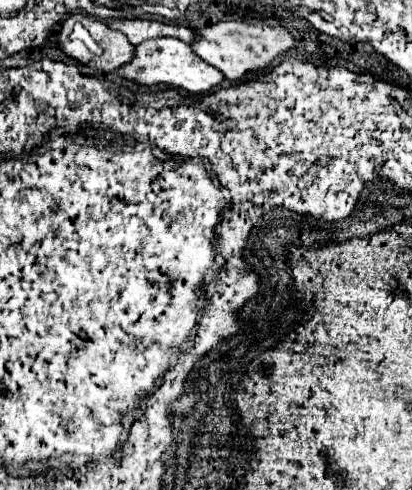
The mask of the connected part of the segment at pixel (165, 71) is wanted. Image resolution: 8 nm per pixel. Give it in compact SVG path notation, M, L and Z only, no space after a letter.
M151 38L149 42L143 42L143 44L135 46L135 54L133 54L131 62L123 64L123 68L119 68L117 74L121 78L133 82L133 84L139 84L139 86L167 84L167 86L183 88L191 94L209 92L211 88L219 86L225 80L225 76L219 70L201 62L201 58L197 58L193 54L191 46L177 40L177 38Z

